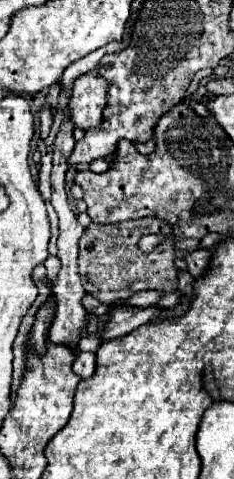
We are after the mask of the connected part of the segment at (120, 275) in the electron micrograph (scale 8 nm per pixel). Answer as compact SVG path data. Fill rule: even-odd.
M136 219L136 221L122 221L118 225L96 225L90 223L84 235L78 241L80 255L78 255L78 273L82 277L82 285L86 293L100 299L106 305L114 305L120 299L132 297L136 291L162 291L172 293L176 291L176 267L172 263L176 251L170 227L158 223L158 219ZM148 233L162 233L162 243L152 253L142 253L138 241L142 235Z

